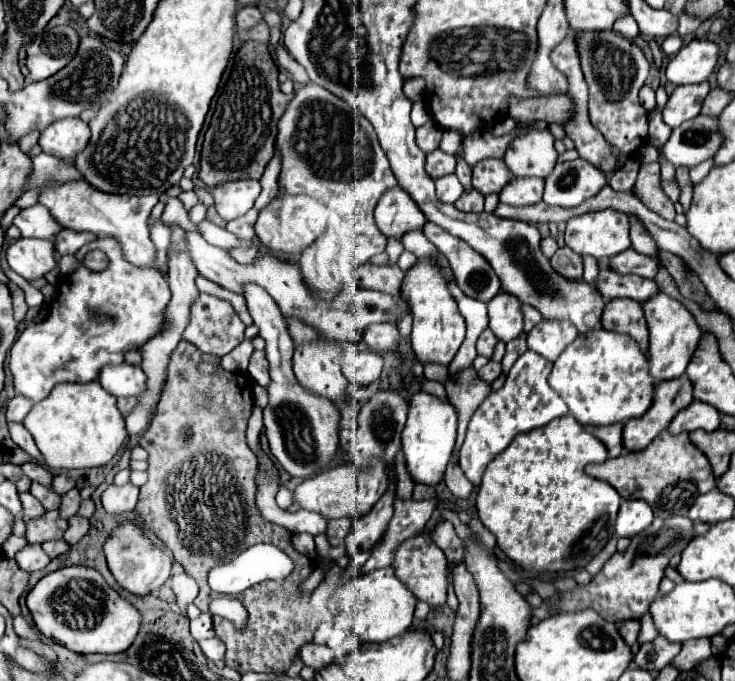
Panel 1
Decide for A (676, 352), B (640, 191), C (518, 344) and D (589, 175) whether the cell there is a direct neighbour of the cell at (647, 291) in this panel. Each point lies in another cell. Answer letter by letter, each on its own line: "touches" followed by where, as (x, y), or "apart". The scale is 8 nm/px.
A: touches (651, 297)
B: apart
C: apart
D: apart

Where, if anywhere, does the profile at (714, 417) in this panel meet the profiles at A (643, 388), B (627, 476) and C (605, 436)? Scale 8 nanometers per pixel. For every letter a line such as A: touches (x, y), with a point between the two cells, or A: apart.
A: apart
B: touches (677, 433)
C: apart

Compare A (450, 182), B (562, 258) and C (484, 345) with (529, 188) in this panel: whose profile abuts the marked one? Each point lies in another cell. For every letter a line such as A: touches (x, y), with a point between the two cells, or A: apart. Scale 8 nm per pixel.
A: apart
B: apart
C: apart

